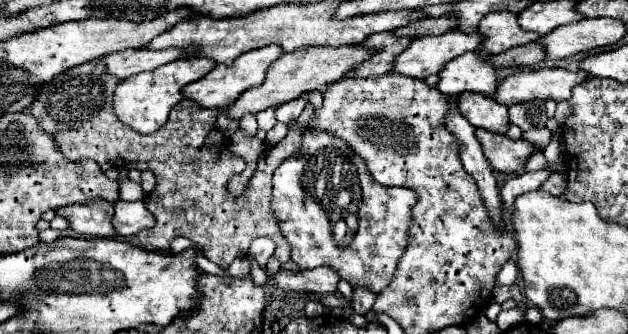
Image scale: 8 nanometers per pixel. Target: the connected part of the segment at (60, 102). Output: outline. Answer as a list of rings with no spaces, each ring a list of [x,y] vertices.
[[[103,58],[89,62],[89,64],[81,64],[75,66],[73,70],[67,70],[65,74],[59,74],[57,78],[53,78],[53,82],[47,82],[45,86],[41,86],[41,90],[37,92],[37,98],[33,100],[33,106],[29,106],[27,114],[31,114],[39,128],[45,130],[47,134],[53,134],[57,148],[61,150],[61,154],[65,154],[69,160],[79,160],[79,158],[93,158],[103,170],[109,168],[137,168],[137,170],[153,170],[157,184],[153,188],[153,192],[149,192],[149,196],[145,196],[147,208],[155,214],[155,228],[145,230],[141,234],[137,234],[137,244],[141,248],[147,250],[157,250],[157,252],[169,252],[169,242],[175,236],[183,236],[189,238],[201,252],[205,258],[209,258],[211,262],[219,264],[221,268],[229,268],[229,264],[247,254],[249,244],[259,238],[259,236],[267,236],[275,242],[275,258],[285,264],[289,260],[289,244],[285,242],[285,238],[279,232],[279,224],[273,218],[271,210],[269,210],[269,202],[271,202],[271,176],[273,172],[279,168],[281,162],[285,162],[291,156],[297,156],[297,150],[301,148],[301,134],[295,130],[289,130],[289,134],[283,138],[277,145],[265,150],[259,157],[257,169],[254,176],[249,182],[249,190],[245,192],[245,196],[229,196],[227,192],[227,178],[239,174],[239,162],[243,162],[239,156],[235,156],[229,150],[229,140],[225,138],[225,144],[217,144],[207,148],[205,140],[209,138],[209,132],[215,128],[219,110],[217,108],[201,108],[197,106],[197,102],[181,102],[177,108],[171,110],[171,116],[167,120],[167,124],[147,136],[141,136],[139,132],[135,132],[131,126],[123,124],[115,114],[113,114],[113,90],[117,86],[117,82],[121,82],[119,78],[113,78],[111,74],[105,74],[105,62]]]

